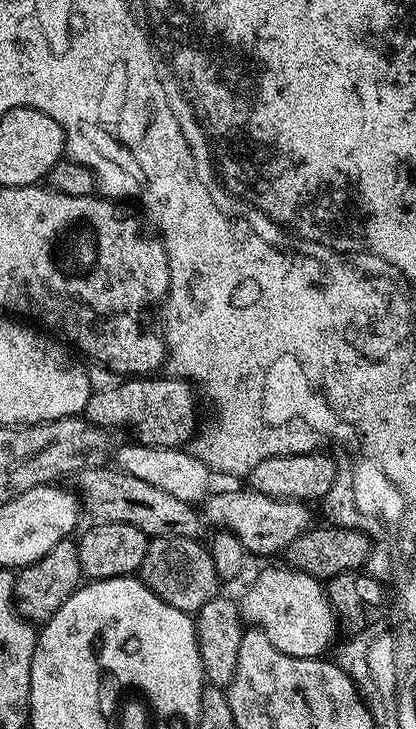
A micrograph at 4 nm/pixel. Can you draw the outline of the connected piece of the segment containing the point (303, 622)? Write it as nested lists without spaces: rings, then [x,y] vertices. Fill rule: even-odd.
[[[291,566],[284,568],[264,568],[252,580],[252,585],[244,592],[244,597],[239,597],[240,617],[245,625],[259,628],[274,642],[282,654],[290,654],[294,658],[310,658],[315,660],[323,657],[324,652],[332,644],[332,639],[336,636],[336,620],[338,613],[328,600],[328,589],[321,581],[316,580],[310,574],[299,572]]]

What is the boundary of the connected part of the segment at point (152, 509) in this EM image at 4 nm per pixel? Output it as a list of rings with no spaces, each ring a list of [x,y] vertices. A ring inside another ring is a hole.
[[[112,466],[85,468],[75,477],[75,491],[85,513],[88,512],[96,522],[105,524],[125,524],[142,529],[150,538],[173,536],[200,540],[203,537],[206,521],[191,503],[174,498],[161,487],[152,486],[149,482],[128,476],[127,473]]]

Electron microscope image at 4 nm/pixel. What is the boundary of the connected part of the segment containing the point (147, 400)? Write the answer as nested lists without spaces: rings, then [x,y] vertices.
[[[153,374],[116,383],[120,384],[113,388],[100,386],[93,391],[82,413],[85,420],[105,430],[129,428],[139,443],[150,447],[183,449],[195,437],[197,393],[189,381],[177,380],[171,374]]]

